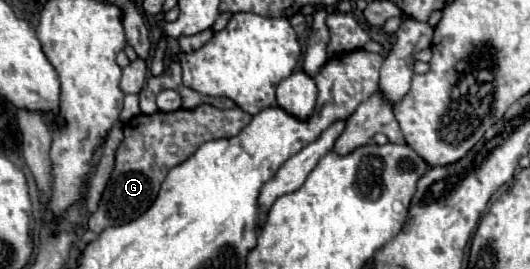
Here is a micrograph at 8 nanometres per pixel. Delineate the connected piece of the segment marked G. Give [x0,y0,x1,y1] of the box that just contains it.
[88,104,252,234]

